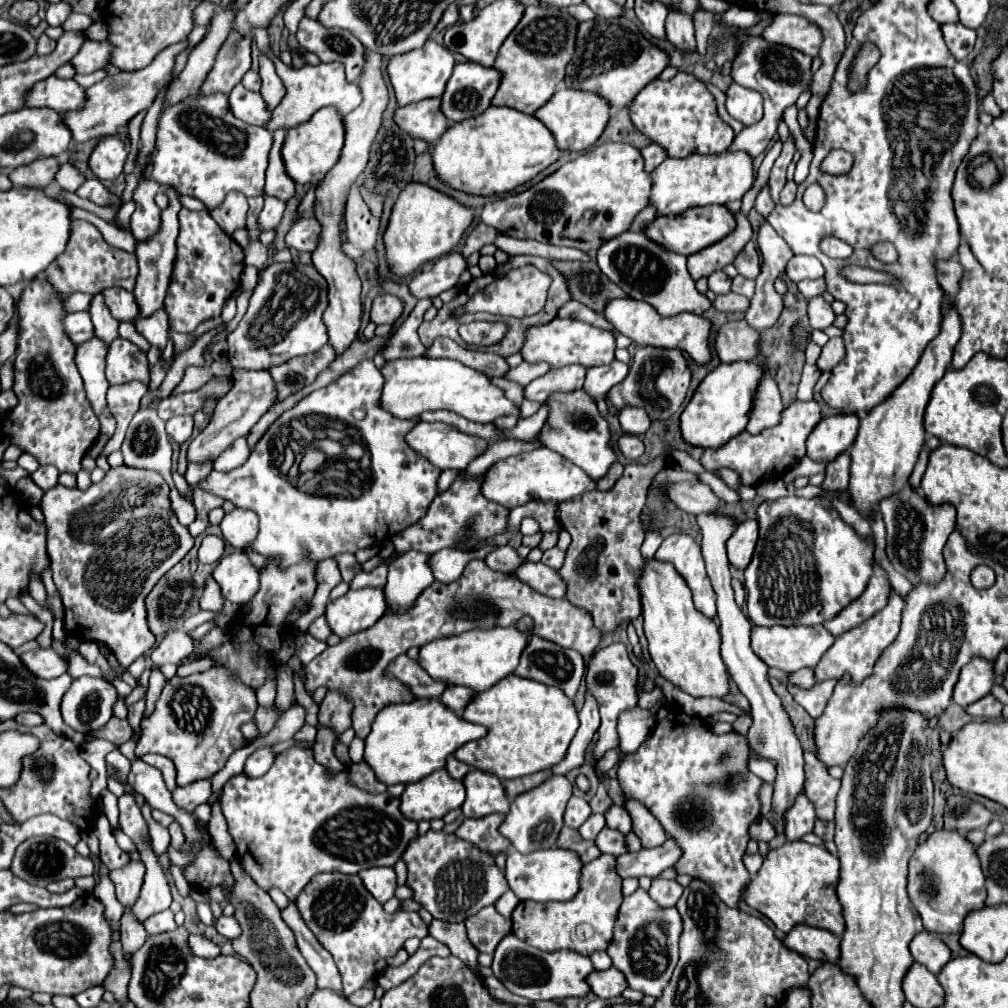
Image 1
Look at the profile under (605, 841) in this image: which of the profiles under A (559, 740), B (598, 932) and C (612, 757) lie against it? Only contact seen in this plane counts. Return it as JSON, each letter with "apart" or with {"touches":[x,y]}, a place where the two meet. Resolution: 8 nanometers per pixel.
{"A":"apart","B":{"touches":[610,854]},"C":"apart"}

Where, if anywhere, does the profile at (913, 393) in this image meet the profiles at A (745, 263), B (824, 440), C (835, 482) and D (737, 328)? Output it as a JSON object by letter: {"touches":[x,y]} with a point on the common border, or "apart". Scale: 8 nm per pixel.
{"A":"apart","B":{"touches":[857,434]},"C":{"touches":[849,469]},"D":"apart"}

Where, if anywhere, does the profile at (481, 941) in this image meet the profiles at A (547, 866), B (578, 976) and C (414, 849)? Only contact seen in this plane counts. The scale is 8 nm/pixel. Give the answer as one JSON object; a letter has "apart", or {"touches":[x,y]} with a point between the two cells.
{"A":"apart","B":{"touches":[499,942]},"C":{"touches":[479,911]}}

